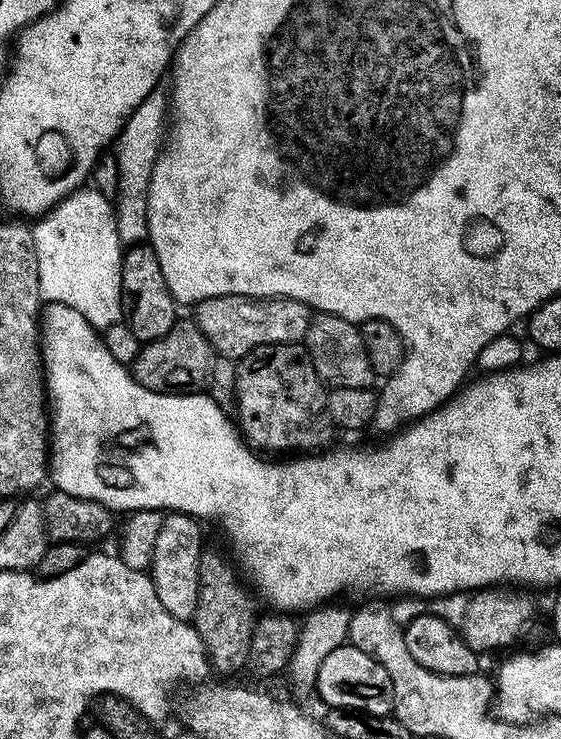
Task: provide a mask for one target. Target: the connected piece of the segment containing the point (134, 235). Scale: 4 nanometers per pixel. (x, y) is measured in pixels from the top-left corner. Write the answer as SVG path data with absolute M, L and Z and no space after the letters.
M157 88L134 110L118 135L116 148L116 196L114 212L117 224L115 239L124 246L135 246L148 240L148 190L153 166L166 140L169 101L167 93Z

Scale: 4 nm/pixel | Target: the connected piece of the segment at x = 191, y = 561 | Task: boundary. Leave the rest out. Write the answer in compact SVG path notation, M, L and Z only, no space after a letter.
M168 512L163 517L158 538L155 539L150 575L158 602L166 607L172 617L179 620L191 619L196 608L199 592L200 553L206 548L201 521L183 512Z

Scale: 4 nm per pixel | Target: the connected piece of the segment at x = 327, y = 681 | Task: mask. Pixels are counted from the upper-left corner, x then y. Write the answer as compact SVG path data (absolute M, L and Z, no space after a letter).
M349 642L338 646L338 650L324 659L322 670L318 670L314 692L332 710L347 710L368 718L384 718L393 711L394 687L390 686L390 674L370 654L363 653Z

